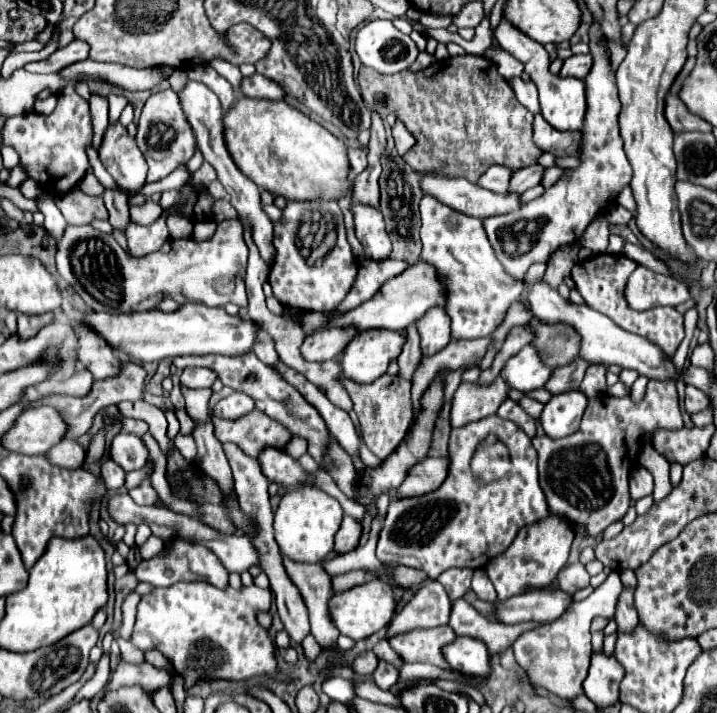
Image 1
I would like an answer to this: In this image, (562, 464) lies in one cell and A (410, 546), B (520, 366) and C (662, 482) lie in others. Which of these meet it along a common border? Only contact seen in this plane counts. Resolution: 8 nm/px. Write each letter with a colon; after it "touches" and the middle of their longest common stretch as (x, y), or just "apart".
A: touches (538, 478)
B: apart
C: touches (638, 453)

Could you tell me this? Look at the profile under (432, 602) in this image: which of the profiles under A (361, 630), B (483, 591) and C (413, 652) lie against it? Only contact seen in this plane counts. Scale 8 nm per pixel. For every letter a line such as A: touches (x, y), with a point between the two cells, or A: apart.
A: touches (393, 617)
B: apart
C: touches (417, 628)

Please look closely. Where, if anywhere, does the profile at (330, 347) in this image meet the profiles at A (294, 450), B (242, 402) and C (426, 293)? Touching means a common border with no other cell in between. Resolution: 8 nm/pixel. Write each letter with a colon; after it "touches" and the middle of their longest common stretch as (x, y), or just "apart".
A: apart
B: apart
C: touches (345, 326)

